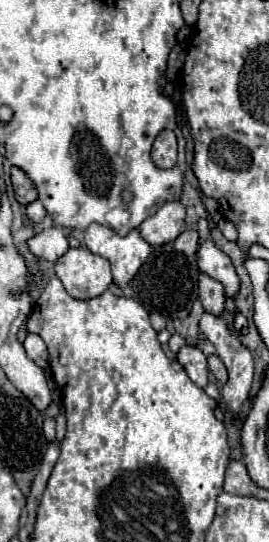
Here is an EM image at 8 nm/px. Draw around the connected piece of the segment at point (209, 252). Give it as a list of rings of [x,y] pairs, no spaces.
[[[209,238],[197,250],[197,264],[199,270],[209,274],[211,278],[219,280],[225,286],[227,296],[235,296],[239,290],[239,276],[235,274],[233,262],[229,256]]]

